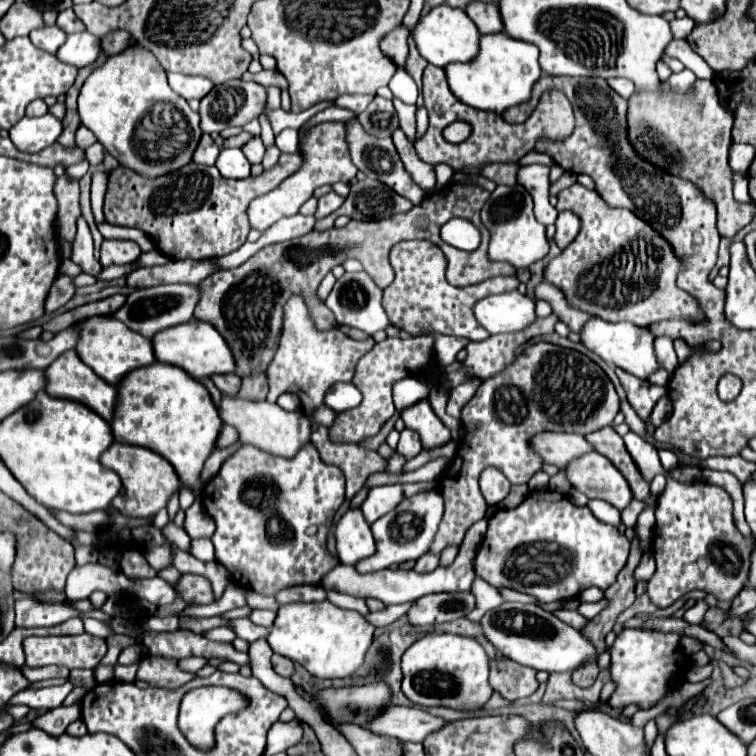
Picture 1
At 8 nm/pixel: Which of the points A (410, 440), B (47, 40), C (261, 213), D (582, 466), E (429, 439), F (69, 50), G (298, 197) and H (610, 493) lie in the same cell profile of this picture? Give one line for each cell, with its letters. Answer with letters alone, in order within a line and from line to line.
A
B
C G
D H
E
F

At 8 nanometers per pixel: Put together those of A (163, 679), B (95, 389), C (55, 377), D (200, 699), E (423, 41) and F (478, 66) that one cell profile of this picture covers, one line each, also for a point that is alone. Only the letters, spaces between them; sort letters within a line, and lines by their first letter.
A
B C
D
E
F

